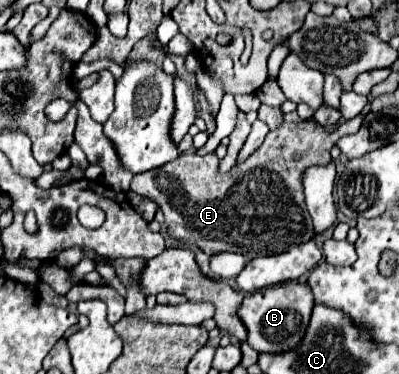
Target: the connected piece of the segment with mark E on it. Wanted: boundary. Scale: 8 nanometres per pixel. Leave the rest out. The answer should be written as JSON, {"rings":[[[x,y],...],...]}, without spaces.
{"rings":[[[362,115],[346,121],[344,131],[340,127],[326,131],[314,121],[284,121],[282,129],[268,135],[262,147],[228,173],[218,171],[216,153],[204,157],[180,153],[162,169],[134,175],[130,191],[156,201],[164,209],[170,235],[200,247],[210,257],[224,251],[242,253],[246,259],[284,253],[314,237],[312,219],[304,203],[304,171],[312,165],[328,165],[334,143],[344,133],[356,133],[360,125]]]}

